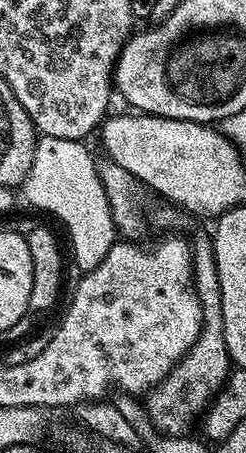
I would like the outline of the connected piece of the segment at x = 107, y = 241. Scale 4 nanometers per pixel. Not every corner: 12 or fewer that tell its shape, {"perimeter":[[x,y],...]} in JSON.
{"perimeter":[[40,135],[21,185],[56,216],[76,266],[116,244],[105,186],[82,140]]}

